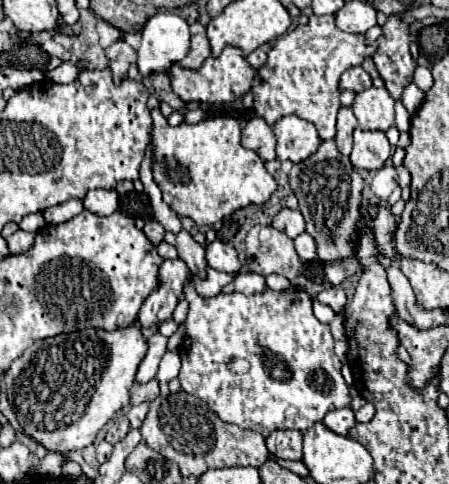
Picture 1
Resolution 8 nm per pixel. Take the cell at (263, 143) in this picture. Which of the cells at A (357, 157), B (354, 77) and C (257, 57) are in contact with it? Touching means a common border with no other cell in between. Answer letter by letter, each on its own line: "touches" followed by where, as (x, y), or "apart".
A: apart
B: apart
C: apart

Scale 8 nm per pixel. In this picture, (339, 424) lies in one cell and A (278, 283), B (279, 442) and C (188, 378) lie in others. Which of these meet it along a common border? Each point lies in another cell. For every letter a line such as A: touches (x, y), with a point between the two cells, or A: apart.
A: apart
B: apart
C: touches (333, 409)

